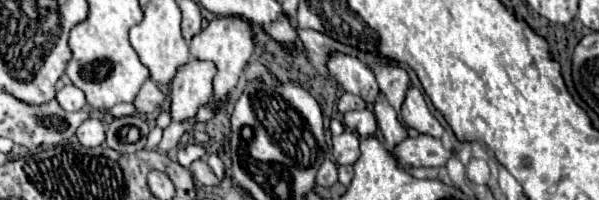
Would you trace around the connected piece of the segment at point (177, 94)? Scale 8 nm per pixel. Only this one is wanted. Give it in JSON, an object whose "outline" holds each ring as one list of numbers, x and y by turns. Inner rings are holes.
{"outline":[[190,60,182,64,172,78,170,100,172,100,172,120,184,120,196,114,198,106,212,98,212,76,216,66,204,60]]}

